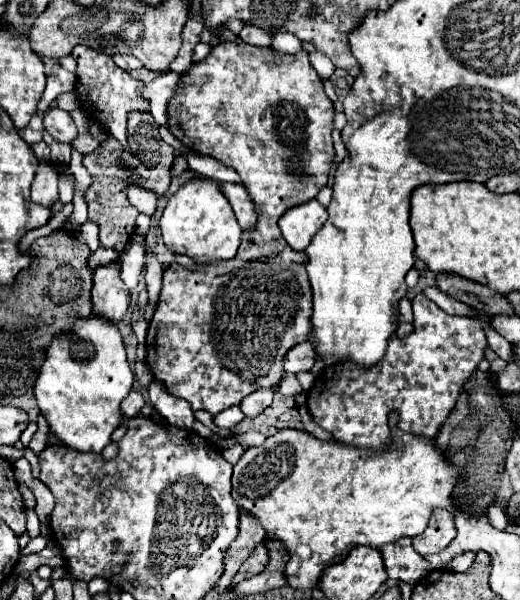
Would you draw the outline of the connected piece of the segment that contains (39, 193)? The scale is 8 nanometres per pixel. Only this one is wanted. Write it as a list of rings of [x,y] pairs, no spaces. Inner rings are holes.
[[[41,163],[31,185],[31,201],[43,207],[55,205],[55,201],[59,199],[57,179],[59,179],[57,169],[51,163]]]

